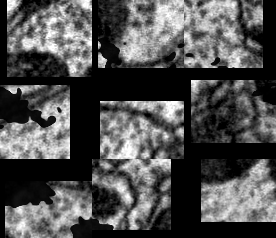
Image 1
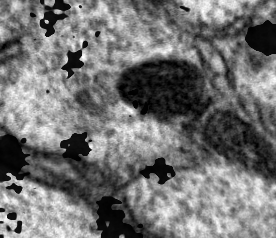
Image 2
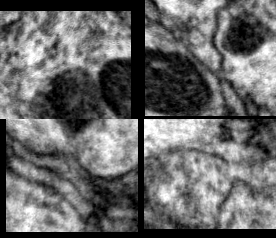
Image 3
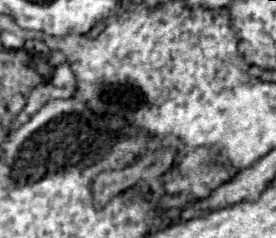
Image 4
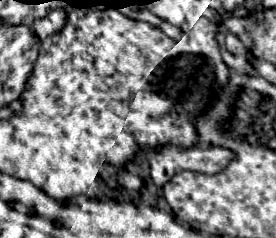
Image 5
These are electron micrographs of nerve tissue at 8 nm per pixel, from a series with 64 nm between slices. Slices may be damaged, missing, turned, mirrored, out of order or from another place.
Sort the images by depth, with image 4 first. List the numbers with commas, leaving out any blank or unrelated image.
4, 5, 2, 1, 3

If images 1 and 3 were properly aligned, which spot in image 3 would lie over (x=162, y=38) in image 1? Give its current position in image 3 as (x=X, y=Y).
(x=22, y=127)

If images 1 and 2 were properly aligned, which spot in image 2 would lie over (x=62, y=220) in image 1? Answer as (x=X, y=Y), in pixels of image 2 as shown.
(x=218, y=197)

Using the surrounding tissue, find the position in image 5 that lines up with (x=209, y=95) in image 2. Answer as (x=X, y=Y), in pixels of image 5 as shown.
(x=235, y=80)

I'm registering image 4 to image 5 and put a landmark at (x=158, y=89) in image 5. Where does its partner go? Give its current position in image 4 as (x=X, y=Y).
(x=143, y=108)

